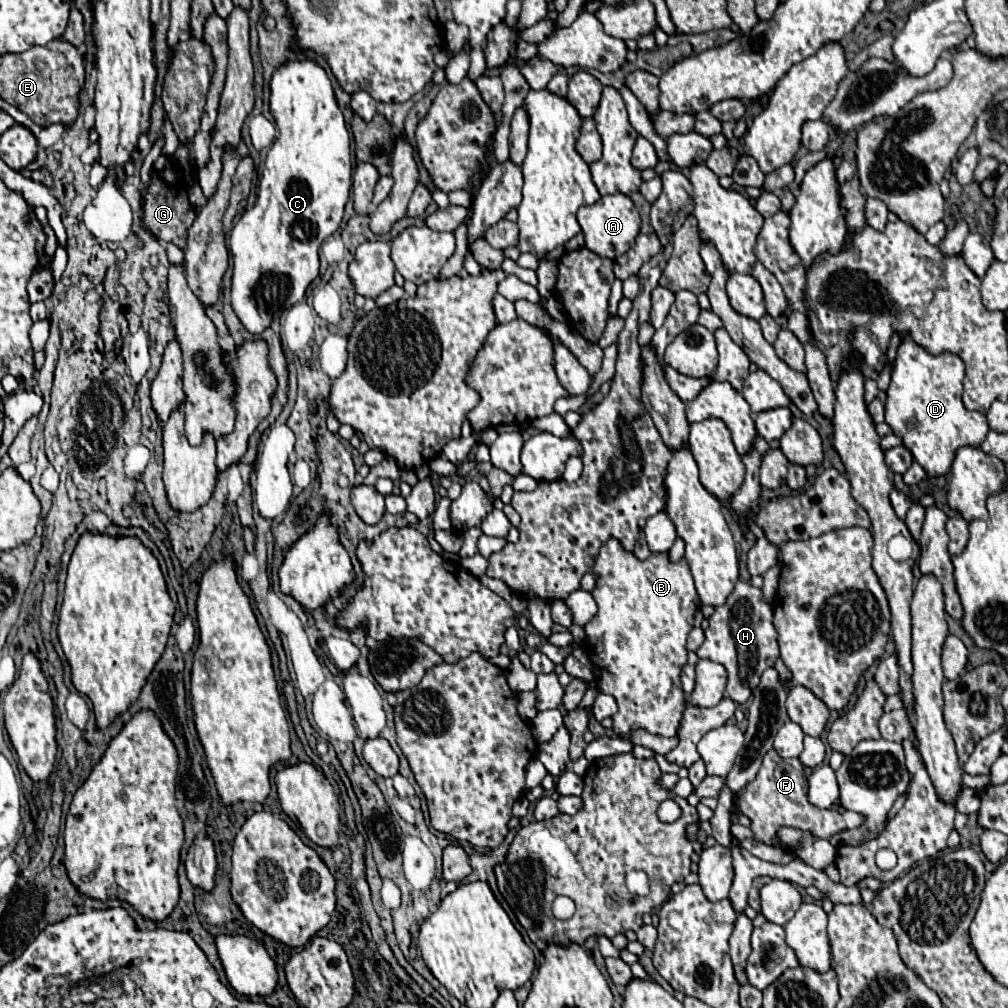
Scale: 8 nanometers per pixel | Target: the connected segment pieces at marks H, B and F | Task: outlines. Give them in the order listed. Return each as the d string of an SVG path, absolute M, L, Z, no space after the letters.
M738 580L730 598L714 610L708 622L710 626L706 630L706 640L696 654L700 658L718 662L726 668L728 672L726 692L734 702L744 704L750 698L756 684L760 682L760 674L768 666L772 666L780 656L776 642L778 634L772 624L772 606L764 600L762 590L750 586L750 582Z
M612 538L602 546L594 564L594 574L598 576L598 586L592 590L592 596L598 604L598 614L584 626L588 634L586 650L594 664L594 674L600 680L600 690L612 694L618 702L618 712L612 716L612 730L622 738L638 728L658 736L676 736L686 710L680 670L686 664L686 638L694 626L694 612L700 608L686 560L682 558L674 564L668 560L668 554L652 554L642 562Z
M774 750L764 756L756 780L750 782L738 798L740 812L752 820L752 832L756 834L756 840L772 844L772 838L780 826L794 826L800 830L810 830L818 838L830 838L842 830L859 827L864 822L864 818L853 811L839 813L838 810L820 810L812 806L806 798L806 786L808 780L798 758L784 760Z

